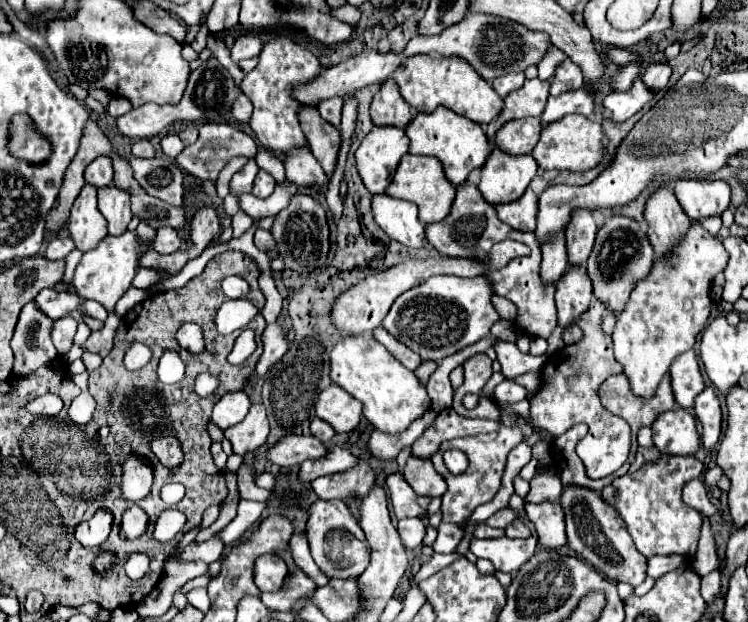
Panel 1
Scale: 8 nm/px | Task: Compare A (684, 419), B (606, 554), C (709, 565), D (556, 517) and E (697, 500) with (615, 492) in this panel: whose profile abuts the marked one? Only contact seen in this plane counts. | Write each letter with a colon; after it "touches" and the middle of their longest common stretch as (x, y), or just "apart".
A: touches (677, 455)
B: touches (625, 523)
C: touches (699, 537)
D: apart
E: touches (684, 501)

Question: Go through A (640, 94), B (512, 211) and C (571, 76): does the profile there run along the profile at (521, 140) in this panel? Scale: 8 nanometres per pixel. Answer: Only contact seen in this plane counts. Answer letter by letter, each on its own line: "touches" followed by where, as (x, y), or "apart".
A: apart
B: apart
C: apart

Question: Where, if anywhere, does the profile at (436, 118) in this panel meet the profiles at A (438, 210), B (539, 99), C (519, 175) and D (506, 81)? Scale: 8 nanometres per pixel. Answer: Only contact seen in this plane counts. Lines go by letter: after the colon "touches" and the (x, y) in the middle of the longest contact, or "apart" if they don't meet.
A: touches (439, 161)
B: touches (486, 135)
C: touches (487, 156)
D: apart

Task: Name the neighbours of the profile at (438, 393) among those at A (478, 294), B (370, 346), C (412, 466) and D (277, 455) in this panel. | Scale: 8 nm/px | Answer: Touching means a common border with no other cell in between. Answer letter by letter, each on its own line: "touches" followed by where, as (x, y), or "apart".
A: touches (464, 348)
B: touches (428, 396)
C: apart
D: apart

